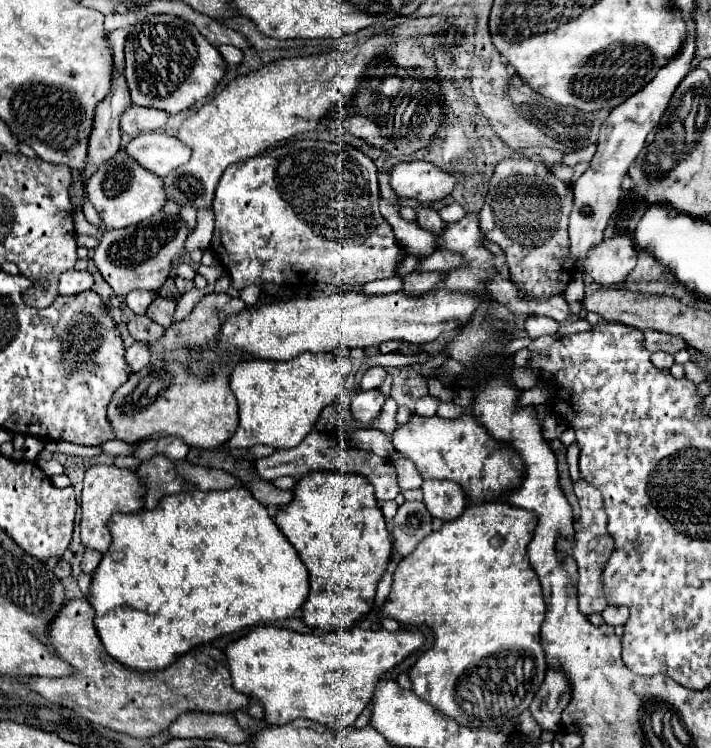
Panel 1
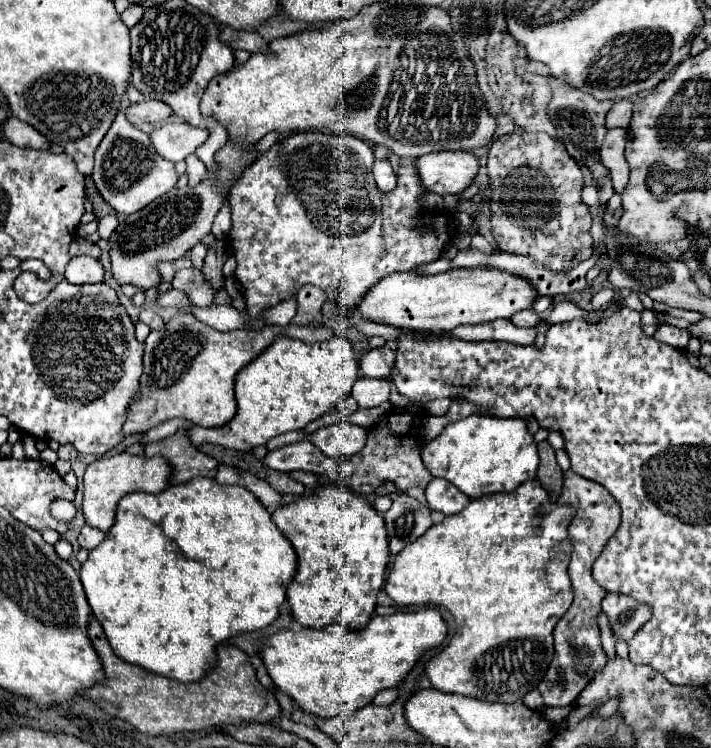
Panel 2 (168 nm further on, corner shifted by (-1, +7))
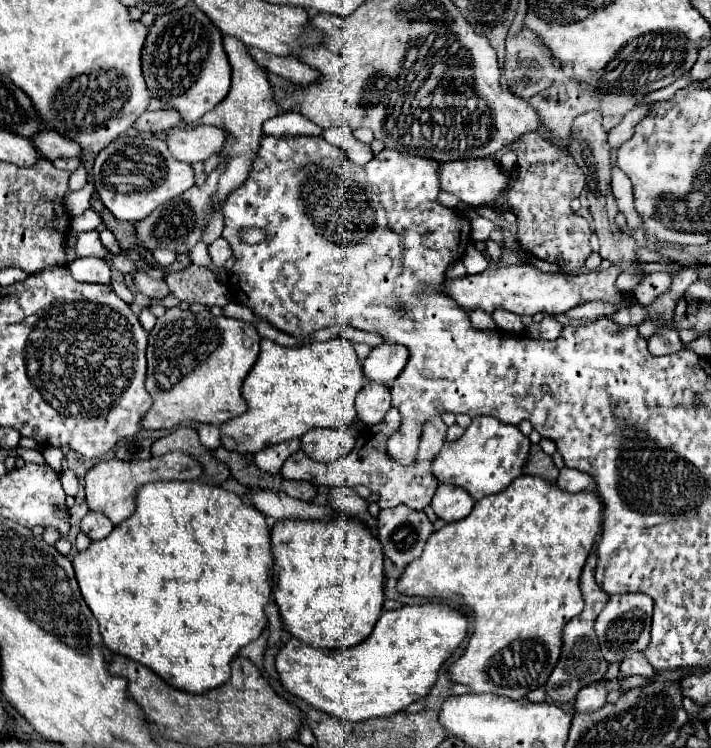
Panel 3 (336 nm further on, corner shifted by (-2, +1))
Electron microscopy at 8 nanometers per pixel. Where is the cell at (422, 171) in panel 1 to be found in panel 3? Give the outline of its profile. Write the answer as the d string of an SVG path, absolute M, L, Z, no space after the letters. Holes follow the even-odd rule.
M476 158L476 160L452 160L442 162L438 166L440 190L458 196L468 206L488 206L488 204L502 204L500 196L508 188L510 174L502 172L498 160L494 158Z

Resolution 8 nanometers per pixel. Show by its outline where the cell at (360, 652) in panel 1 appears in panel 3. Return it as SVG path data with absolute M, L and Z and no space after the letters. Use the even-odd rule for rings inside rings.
M422 604L422 606L404 606L400 610L382 612L378 618L372 634L352 648L342 650L328 650L328 648L314 648L298 638L290 638L280 652L276 654L276 670L280 676L282 686L302 698L312 708L336 716L348 722L364 722L374 716L388 716L404 710L408 704L416 702L418 698L424 698L430 688L436 682L436 674L442 666L442 662L454 652L454 648L460 646L468 630L466 616L450 608L448 604Z

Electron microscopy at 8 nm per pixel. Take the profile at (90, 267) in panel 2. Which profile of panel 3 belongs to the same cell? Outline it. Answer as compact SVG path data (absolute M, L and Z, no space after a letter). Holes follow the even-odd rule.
M78 258L68 264L68 270L72 272L72 278L78 282L108 284L112 276L110 264L100 258Z

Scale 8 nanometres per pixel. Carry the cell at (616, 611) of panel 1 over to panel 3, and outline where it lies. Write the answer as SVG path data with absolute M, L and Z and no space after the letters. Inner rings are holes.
M624 594L610 596L604 610L596 618L596 634L602 648L602 656L608 662L620 662L640 650L644 650L650 642L650 620L652 620L654 602L646 594Z

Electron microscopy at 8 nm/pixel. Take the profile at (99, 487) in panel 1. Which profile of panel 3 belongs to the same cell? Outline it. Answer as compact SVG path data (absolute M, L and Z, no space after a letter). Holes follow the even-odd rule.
M166 452L164 456L150 460L128 460L128 462L116 458L102 460L96 466L92 466L86 474L86 502L90 510L104 514L114 524L120 524L134 512L134 492L138 486L162 480L196 480L200 476L202 476L200 464L184 452Z

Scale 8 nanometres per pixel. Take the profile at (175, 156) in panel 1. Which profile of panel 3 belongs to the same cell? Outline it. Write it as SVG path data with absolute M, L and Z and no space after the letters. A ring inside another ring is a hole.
M174 126L166 132L166 144L170 154L180 162L204 162L212 154L222 150L226 134L216 126L198 126L198 128L184 128Z

